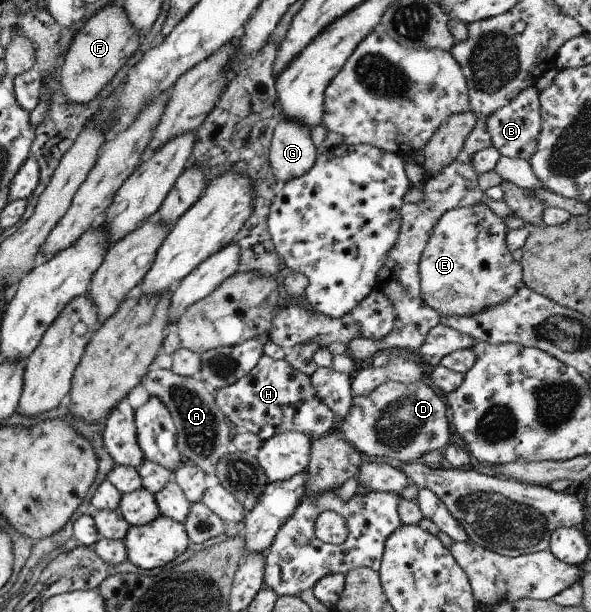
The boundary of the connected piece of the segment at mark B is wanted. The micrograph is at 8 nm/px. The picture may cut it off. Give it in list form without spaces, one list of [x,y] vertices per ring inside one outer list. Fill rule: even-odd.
[[[536,85],[525,87],[507,105],[501,107],[485,119],[484,128],[492,146],[501,156],[528,160],[535,153],[537,136],[540,130],[538,91]]]

